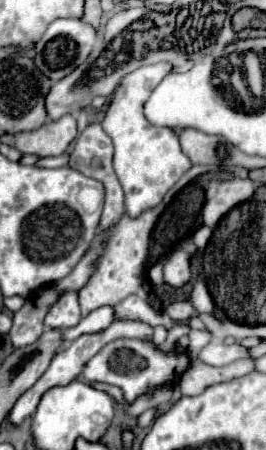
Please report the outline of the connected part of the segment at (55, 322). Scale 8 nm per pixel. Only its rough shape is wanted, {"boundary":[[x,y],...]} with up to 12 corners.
{"boundary":[[77,293],[61,295],[45,327],[67,329],[81,321]]}

